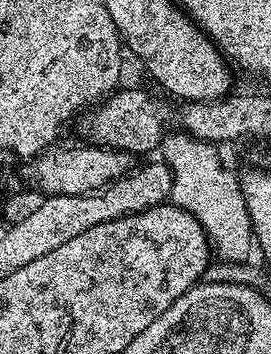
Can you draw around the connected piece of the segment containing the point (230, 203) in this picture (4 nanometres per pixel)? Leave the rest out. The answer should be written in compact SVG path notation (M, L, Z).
M181 130L175 132L175 134L166 133L159 147L159 154L162 154L160 157L172 174L170 203L185 209L201 222L214 253L222 261L246 263L250 259L251 250L254 251L255 243L252 222L249 218L243 191L239 186L238 175L235 176L223 168L218 154L220 151L216 145L208 143L207 140L197 139Z

